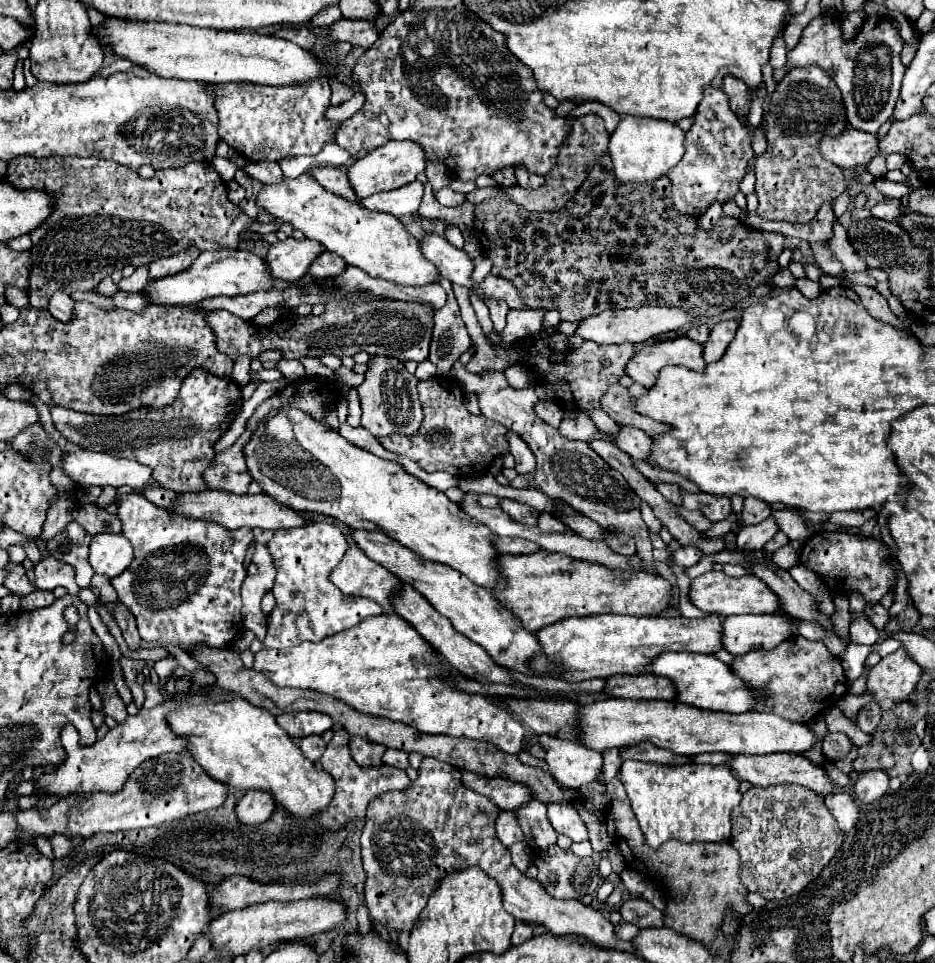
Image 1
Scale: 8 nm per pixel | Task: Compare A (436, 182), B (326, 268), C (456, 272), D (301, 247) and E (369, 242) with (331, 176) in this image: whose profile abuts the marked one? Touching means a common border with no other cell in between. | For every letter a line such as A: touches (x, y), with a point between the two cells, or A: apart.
A: apart
B: apart
C: apart
D: apart
E: touches (333, 192)

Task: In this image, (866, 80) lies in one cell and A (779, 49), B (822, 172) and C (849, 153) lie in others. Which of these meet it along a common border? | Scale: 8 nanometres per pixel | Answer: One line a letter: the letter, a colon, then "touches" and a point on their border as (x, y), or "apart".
A: touches (786, 58)
B: touches (832, 82)
C: touches (860, 129)

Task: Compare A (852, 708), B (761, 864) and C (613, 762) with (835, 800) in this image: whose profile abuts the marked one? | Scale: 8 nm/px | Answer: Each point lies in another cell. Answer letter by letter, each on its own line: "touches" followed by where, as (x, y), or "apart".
A: apart
B: touches (833, 816)
C: apart

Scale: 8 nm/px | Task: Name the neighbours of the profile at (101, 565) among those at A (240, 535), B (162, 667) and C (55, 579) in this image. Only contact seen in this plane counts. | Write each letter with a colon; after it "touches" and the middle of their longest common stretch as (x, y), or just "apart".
A: touches (131, 560)
B: apart
C: apart

